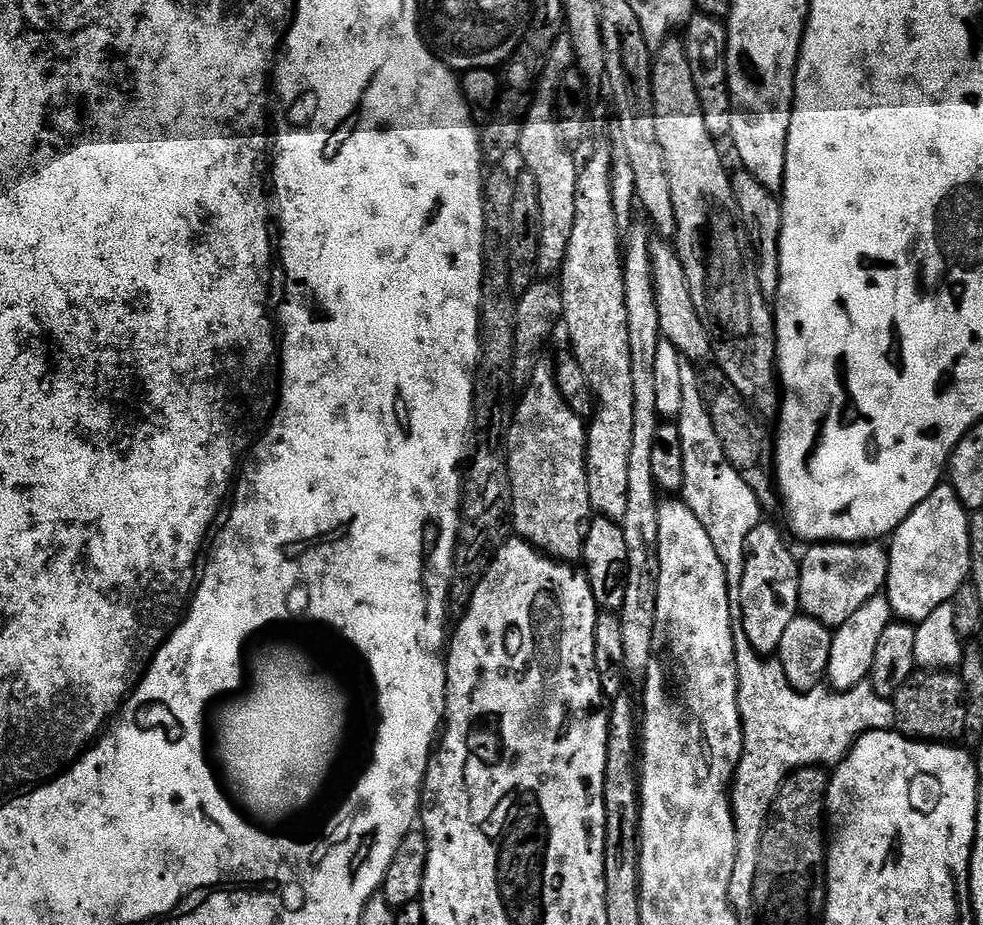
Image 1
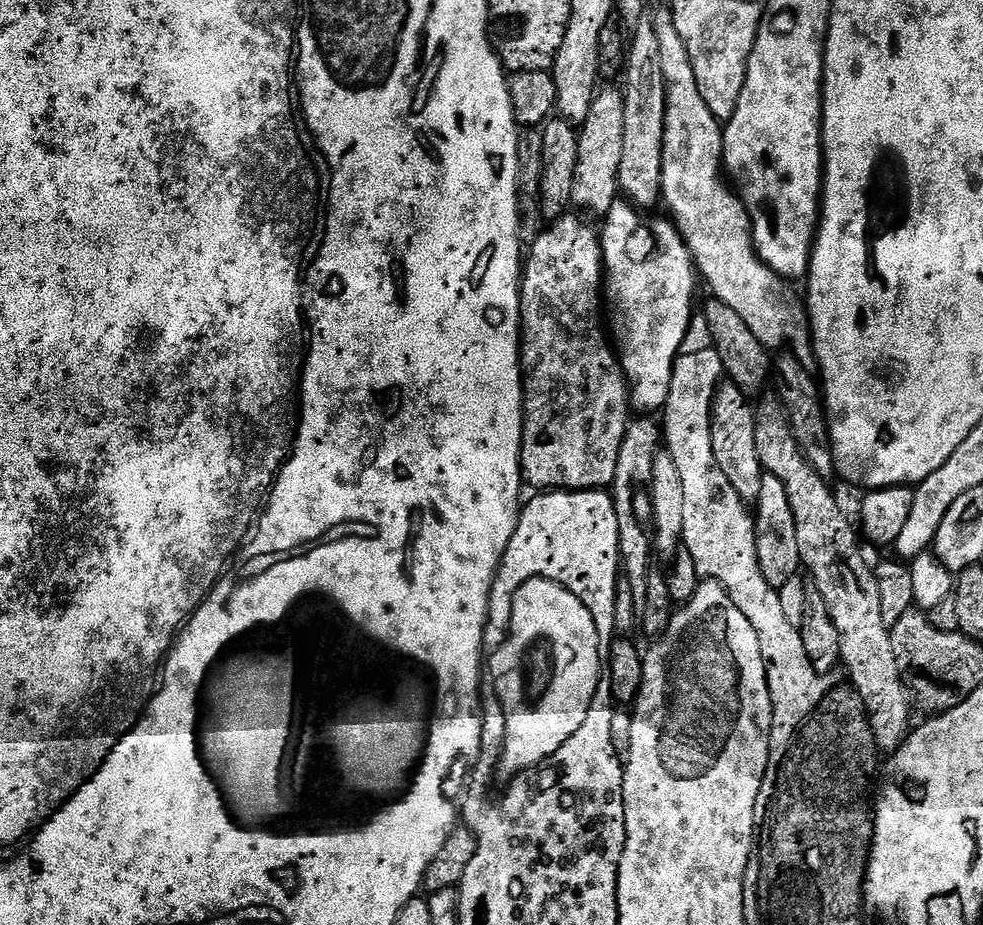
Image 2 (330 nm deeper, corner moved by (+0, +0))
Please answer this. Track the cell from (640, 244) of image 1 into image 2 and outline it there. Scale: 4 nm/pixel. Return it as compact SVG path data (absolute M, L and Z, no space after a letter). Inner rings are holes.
M644 18L634 29L628 45L628 58L624 61L622 91L626 102L623 118L622 166L618 166L620 191L629 204L649 210L662 200L662 150L666 126L666 88L662 78L662 62L658 55L658 38L652 29L652 20Z

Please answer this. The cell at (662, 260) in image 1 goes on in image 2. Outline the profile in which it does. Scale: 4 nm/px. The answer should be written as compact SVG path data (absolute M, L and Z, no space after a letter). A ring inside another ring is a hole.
M724 382L717 387L716 397L712 400L712 441L714 442L714 458L726 474L726 479L730 481L730 486L738 490L738 498L742 498L745 504L755 505L759 492L762 490L762 478L766 475L764 467L760 465L758 458L758 446L754 440L756 433L756 413L749 397L744 395L744 391L737 384Z

